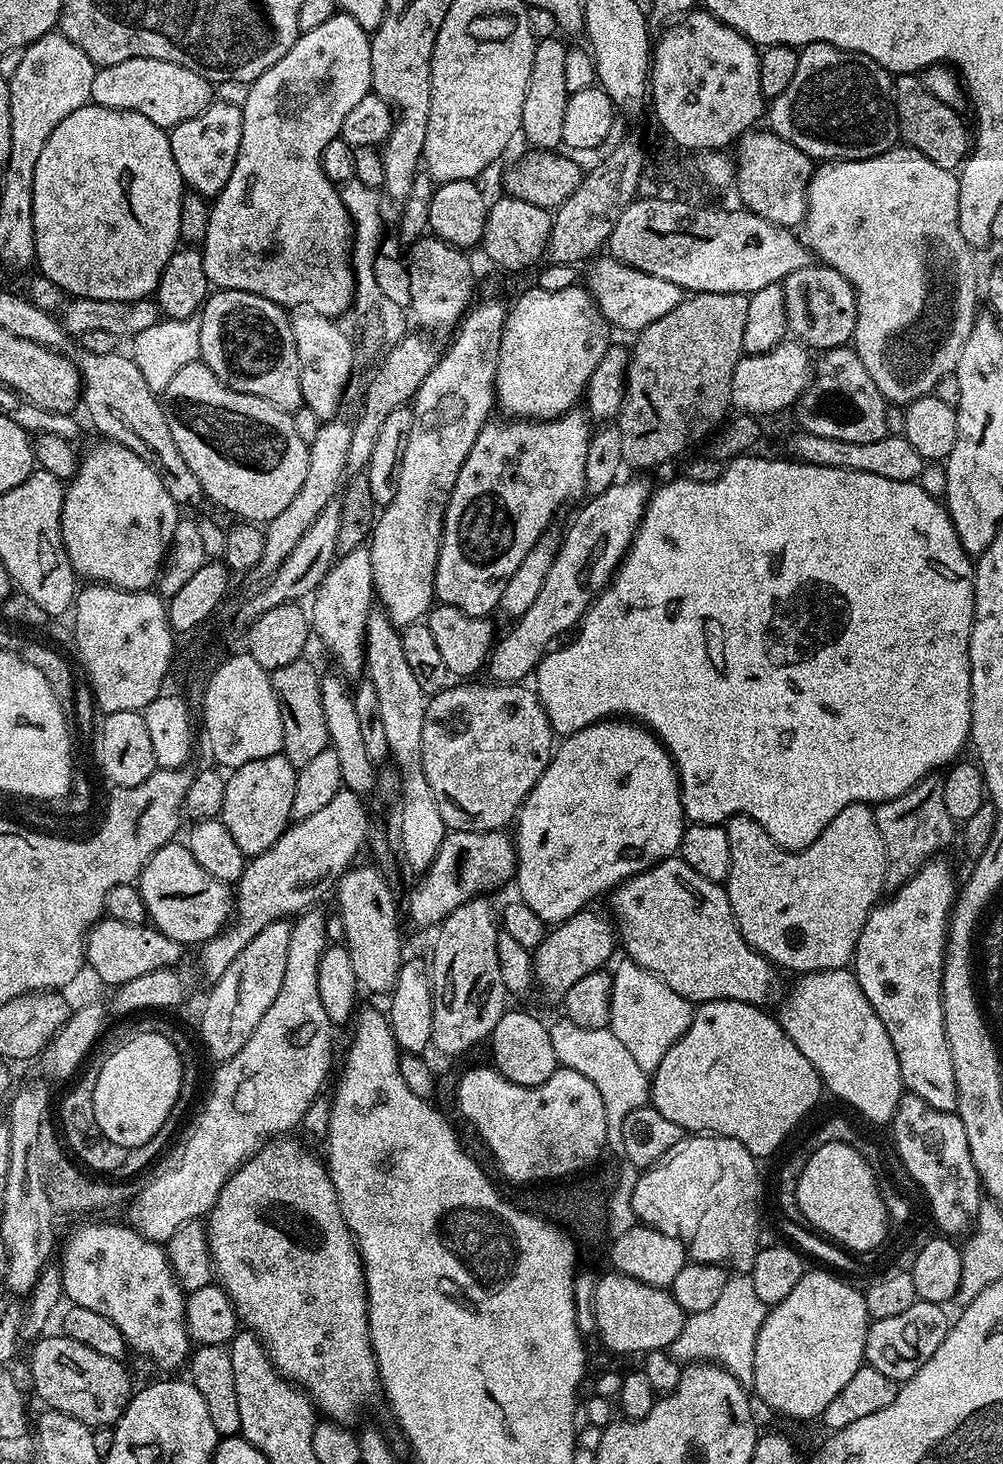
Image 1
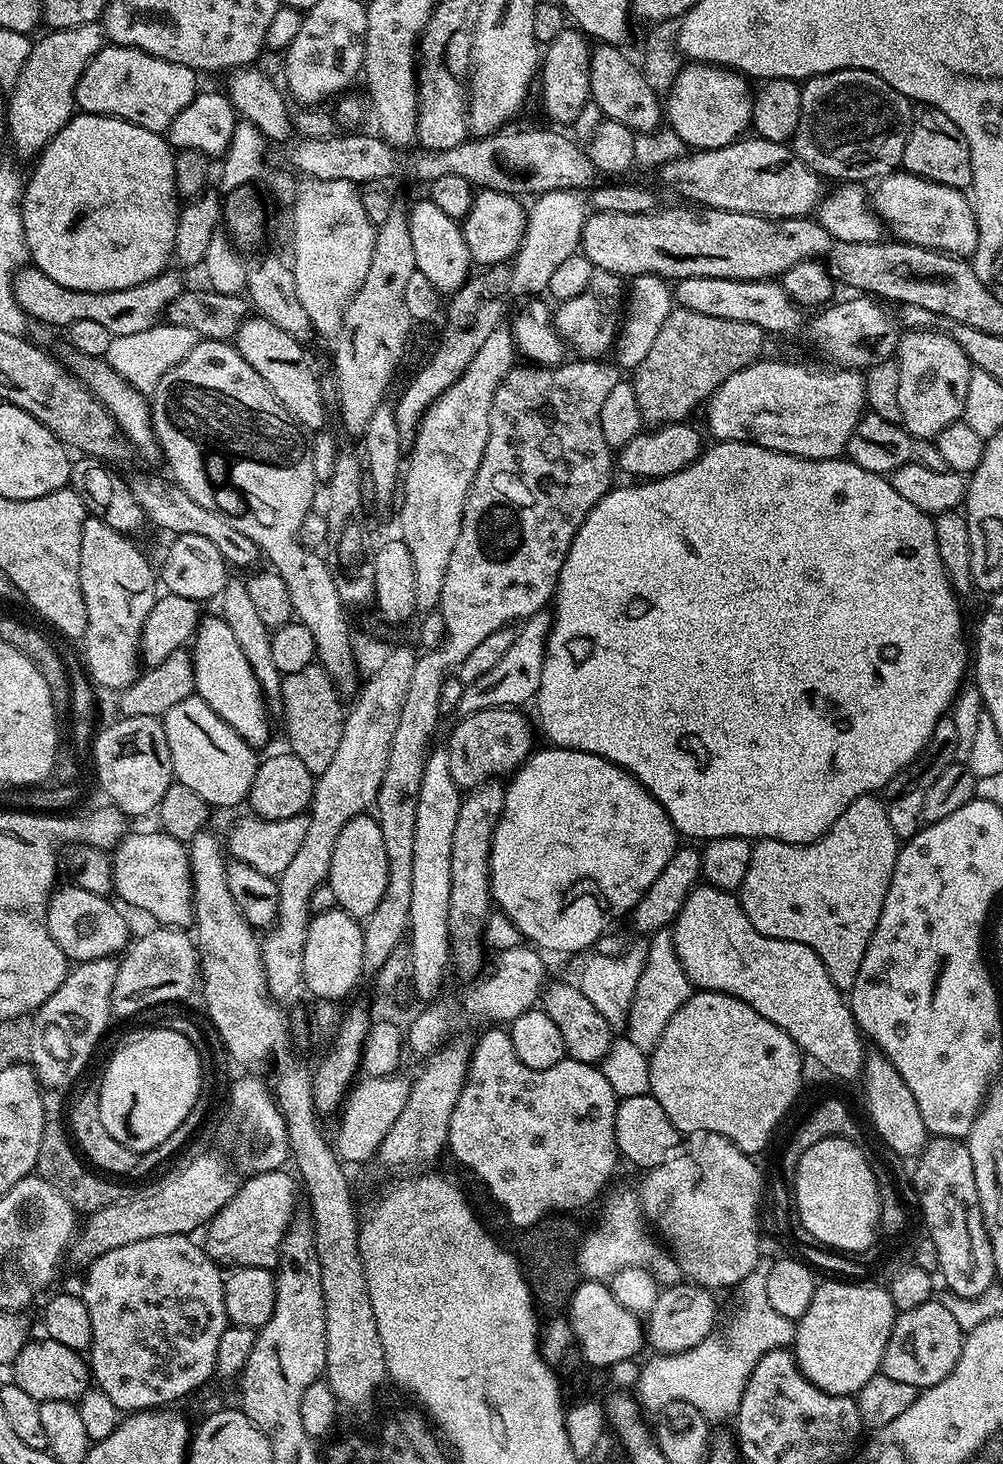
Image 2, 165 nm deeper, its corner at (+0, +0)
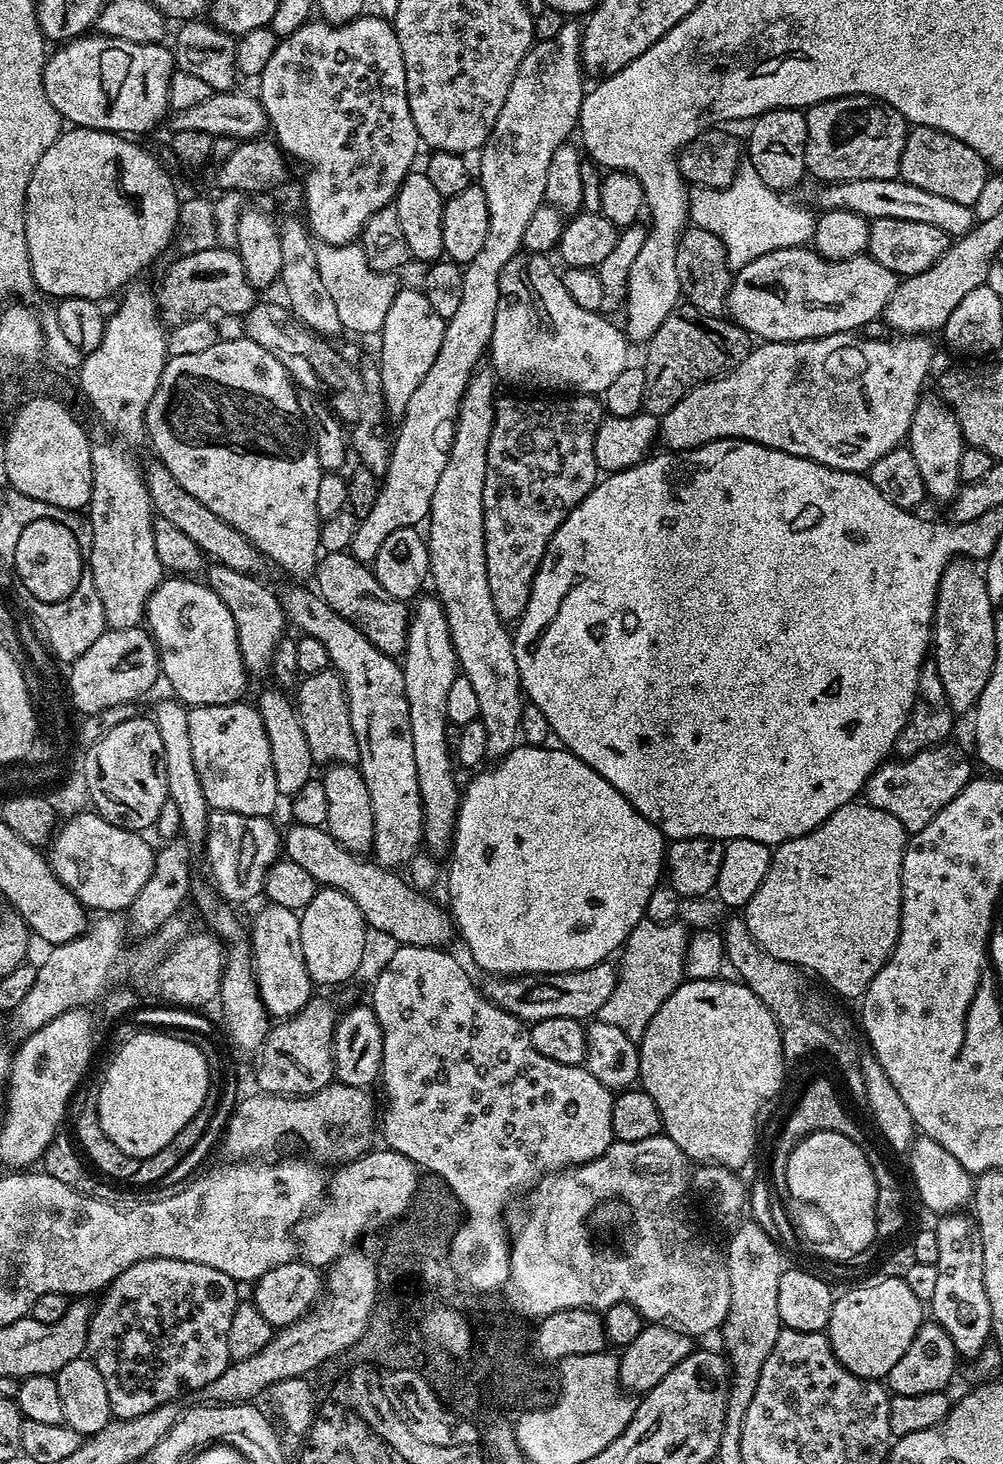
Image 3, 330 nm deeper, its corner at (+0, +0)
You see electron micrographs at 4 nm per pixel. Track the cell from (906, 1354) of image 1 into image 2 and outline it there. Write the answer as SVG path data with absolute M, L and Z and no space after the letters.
M939 1299L927 1300L922 1306L914 1306L914 1310L897 1315L886 1342L883 1375L895 1378L897 1382L906 1382L906 1386L914 1386L918 1390L929 1388L942 1382L942 1378L954 1370L962 1345L964 1336L954 1314L950 1314L950 1310L946 1310Z

